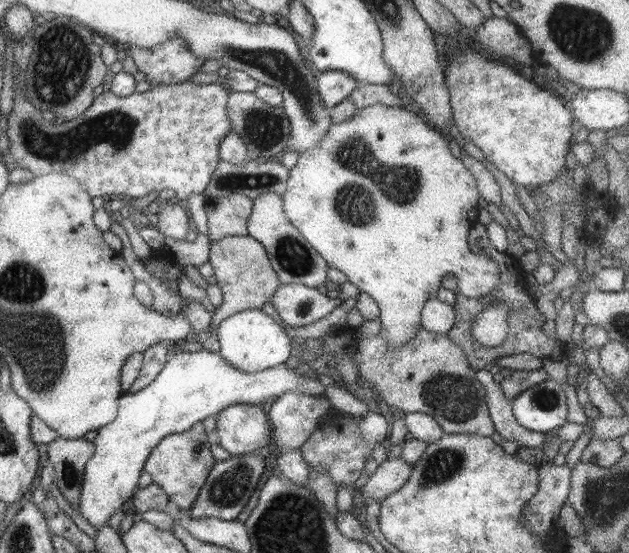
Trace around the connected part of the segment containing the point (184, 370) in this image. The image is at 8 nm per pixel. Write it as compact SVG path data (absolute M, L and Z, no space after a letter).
M199 350L195 352L180 352L174 353L169 356L163 368L161 368L161 372L155 377L154 381L147 385L144 389L137 391L133 394L123 393L119 396L118 399L118 408L116 409L116 416L113 421L110 421L107 425L100 427L97 430L97 435L95 439L92 441L93 447L93 456L87 460L84 469L84 476L81 483L81 489L79 491L79 501L78 501L78 511L79 513L87 520L87 523L93 528L100 529L103 525L106 525L106 522L110 519L110 515L117 512L119 508L122 508L123 503L127 501L128 498L132 498L133 493L138 489L137 481L139 476L141 475L141 470L144 469L145 460L149 457L153 448L161 441L161 438L165 437L169 434L178 434L187 431L193 424L197 422L201 422L205 417L215 416L221 410L231 406L231 405L239 405L239 404L249 404L249 405L258 405L267 399L274 400L280 395L283 395L288 392L298 392L301 394L307 395L323 395L324 394L324 386L317 381L315 374L309 369L308 366L305 366L302 369L291 369L285 364L285 362L276 365L275 367L264 369L263 372L257 373L247 373L245 374L243 371L238 371L237 368L229 365L229 362L225 362L225 360L221 359L221 356L217 354L217 352L209 352L207 350Z

